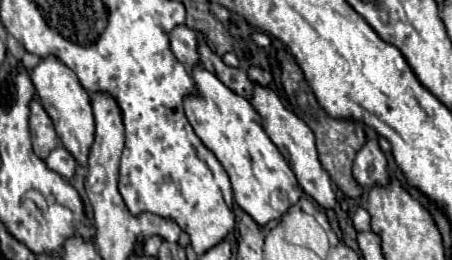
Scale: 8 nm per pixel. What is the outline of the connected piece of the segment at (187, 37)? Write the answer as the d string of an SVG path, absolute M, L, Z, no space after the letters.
M180 24L174 28L170 36L170 48L174 56L188 68L192 70L194 66L200 64L200 52L198 52L198 38L196 32L190 30L186 24Z

